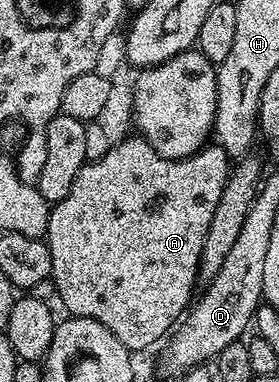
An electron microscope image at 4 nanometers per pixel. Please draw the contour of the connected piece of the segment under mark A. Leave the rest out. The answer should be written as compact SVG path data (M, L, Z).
M131 135L127 141L111 144L106 155L95 161L87 161L80 175L76 175L76 183L72 183L72 191L64 195L64 199L53 202L45 242L52 255L52 271L50 277L54 283L57 300L62 300L65 311L71 317L87 317L96 319L96 323L104 323L120 343L131 351L146 349L161 342L179 324L180 318L191 308L195 296L194 285L198 281L198 264L200 251L204 251L204 235L208 235L208 223L212 223L212 215L216 211L216 203L220 203L220 191L224 191L224 183L228 176L228 158L217 143L207 143L190 157L161 157L147 141L137 135Z

